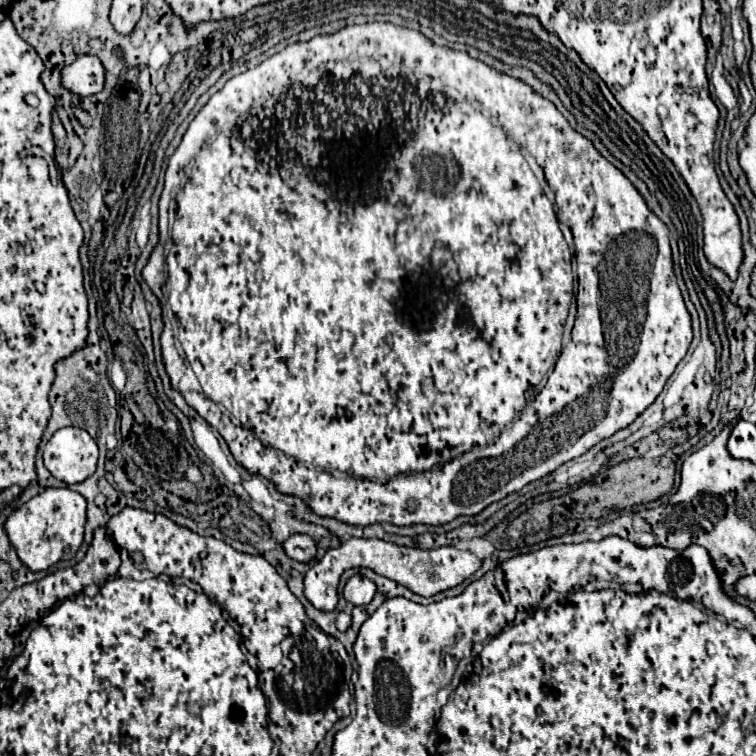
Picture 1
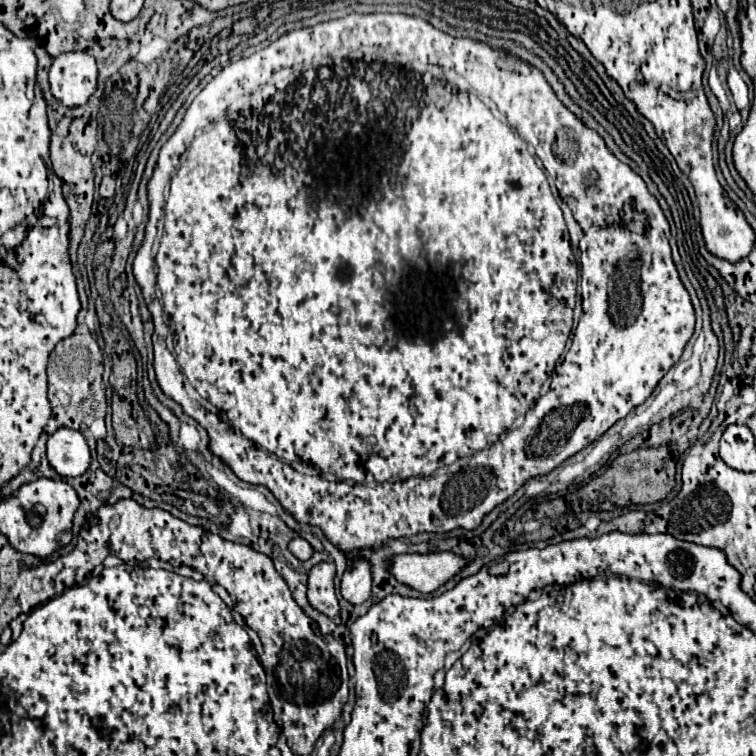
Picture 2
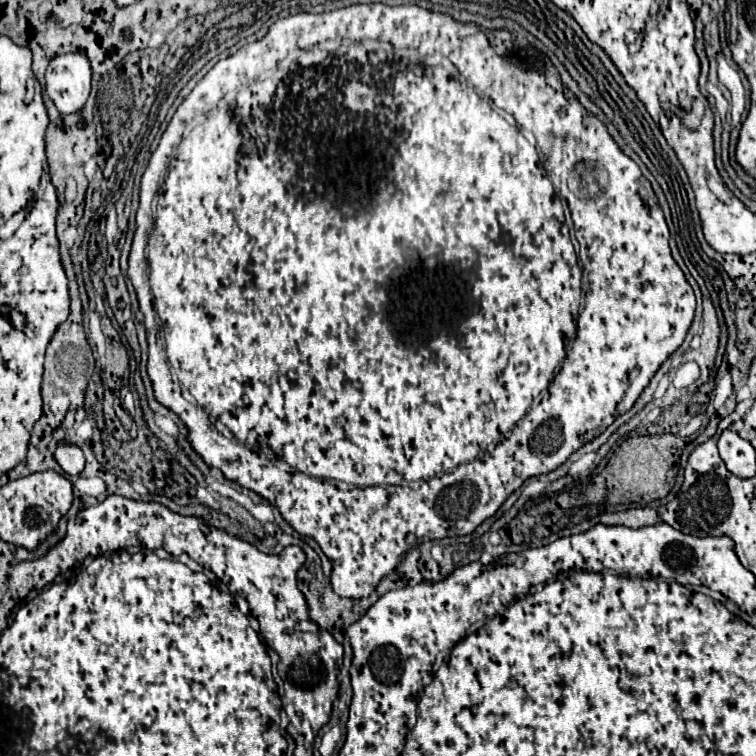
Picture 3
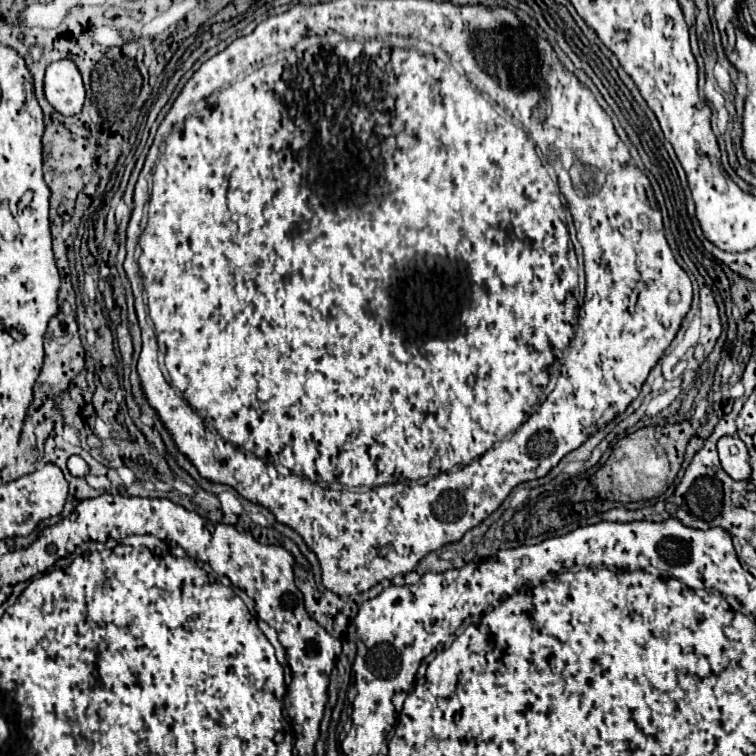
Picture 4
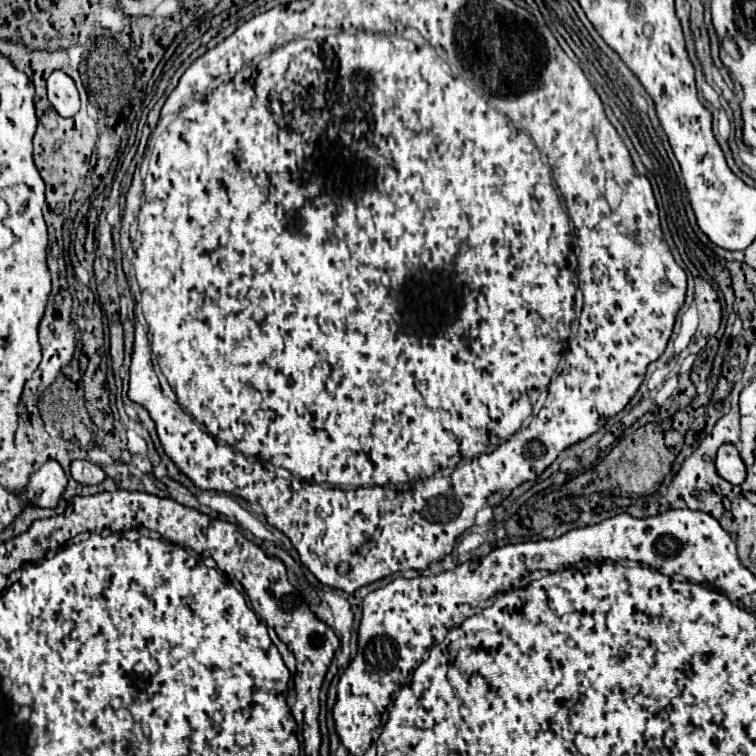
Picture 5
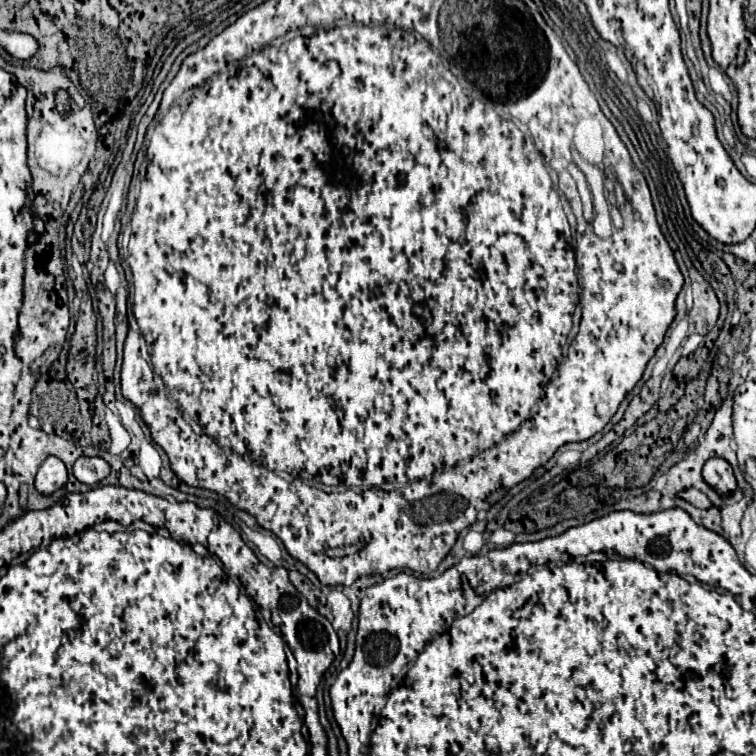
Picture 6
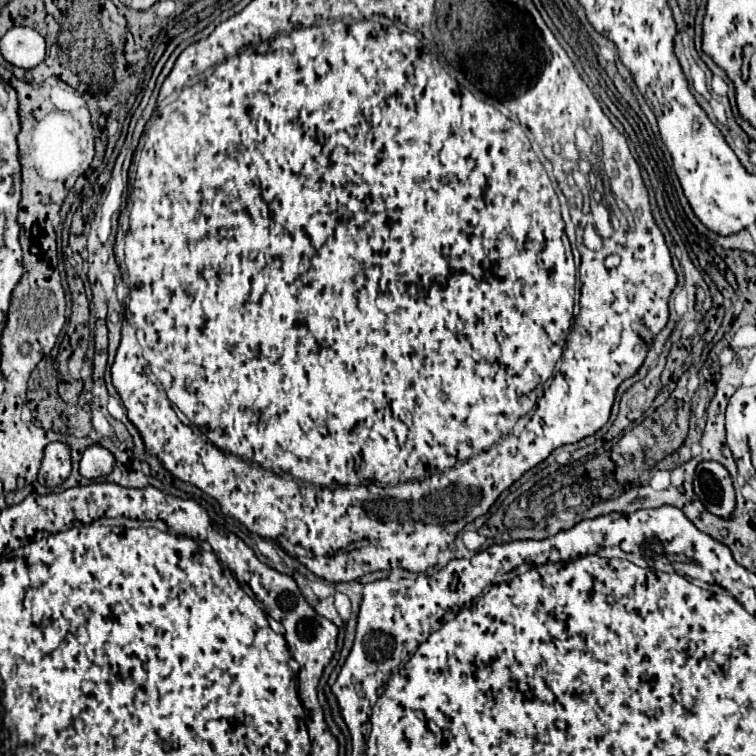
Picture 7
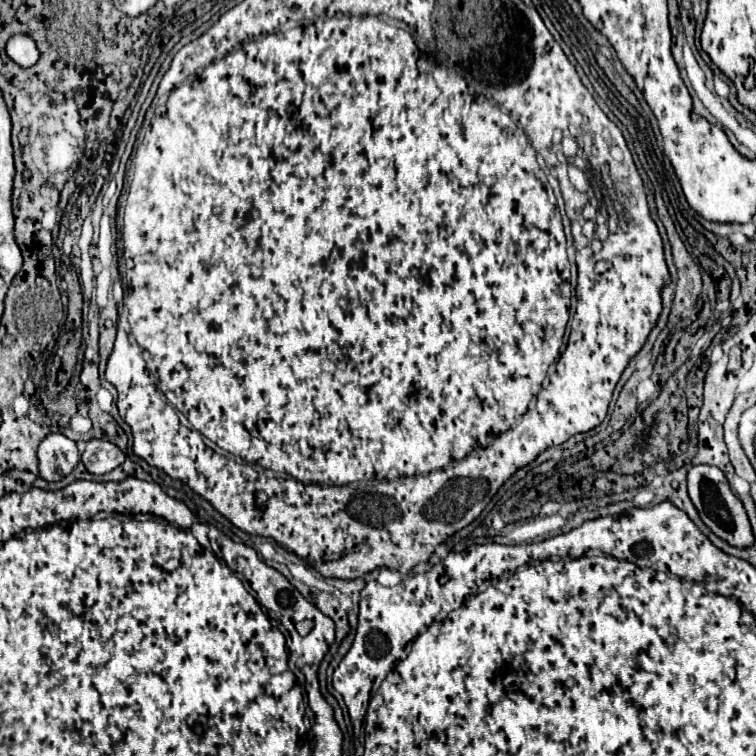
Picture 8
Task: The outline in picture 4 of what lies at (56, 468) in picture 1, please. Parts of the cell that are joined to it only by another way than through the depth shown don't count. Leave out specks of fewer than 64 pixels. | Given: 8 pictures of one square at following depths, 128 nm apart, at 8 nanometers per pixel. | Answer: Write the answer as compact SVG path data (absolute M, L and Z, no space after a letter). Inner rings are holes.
M70 456L68 458L68 470L72 476L86 476L88 464L80 456Z

